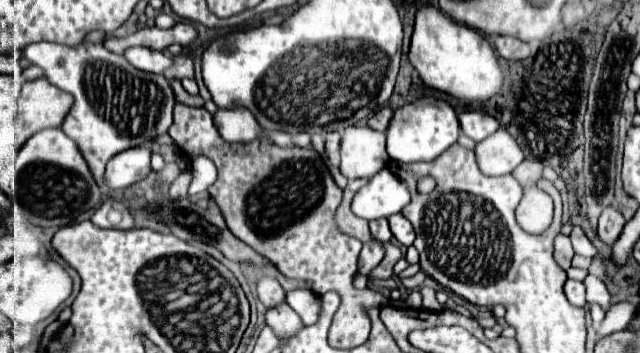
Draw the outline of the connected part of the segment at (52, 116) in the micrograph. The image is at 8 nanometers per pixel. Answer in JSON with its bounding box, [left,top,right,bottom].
[17,78,73,142]

